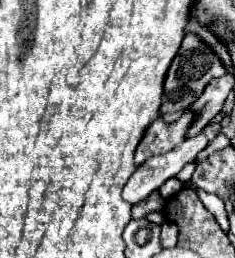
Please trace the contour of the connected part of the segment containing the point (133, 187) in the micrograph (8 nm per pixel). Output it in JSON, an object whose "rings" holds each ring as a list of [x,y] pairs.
{"rings":[[[201,132],[195,137],[187,138],[181,142],[181,146],[175,146],[169,154],[163,156],[153,156],[149,158],[143,166],[139,166],[129,182],[123,188],[123,200],[129,204],[143,202],[149,198],[153,190],[159,190],[159,186],[173,178],[177,172],[183,170],[185,164],[193,162],[195,156],[209,144],[205,134]]]}

